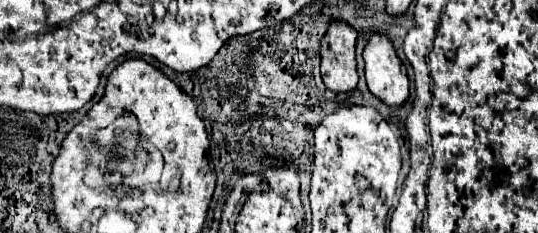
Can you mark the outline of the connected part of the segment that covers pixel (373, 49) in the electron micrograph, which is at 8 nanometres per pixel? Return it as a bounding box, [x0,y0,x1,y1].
[364,35,410,107]

